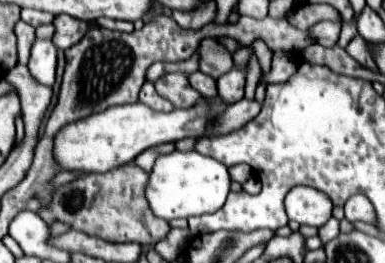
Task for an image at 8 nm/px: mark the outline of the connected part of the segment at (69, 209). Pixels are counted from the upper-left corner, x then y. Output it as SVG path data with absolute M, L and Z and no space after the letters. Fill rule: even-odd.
M127 163L107 173L85 173L77 181L57 187L51 205L39 215L47 223L59 219L69 223L77 231L101 237L111 243L139 241L141 245L155 245L157 241L167 237L171 227L165 219L159 219L151 213L145 199L147 181L149 173L139 169L135 163Z

